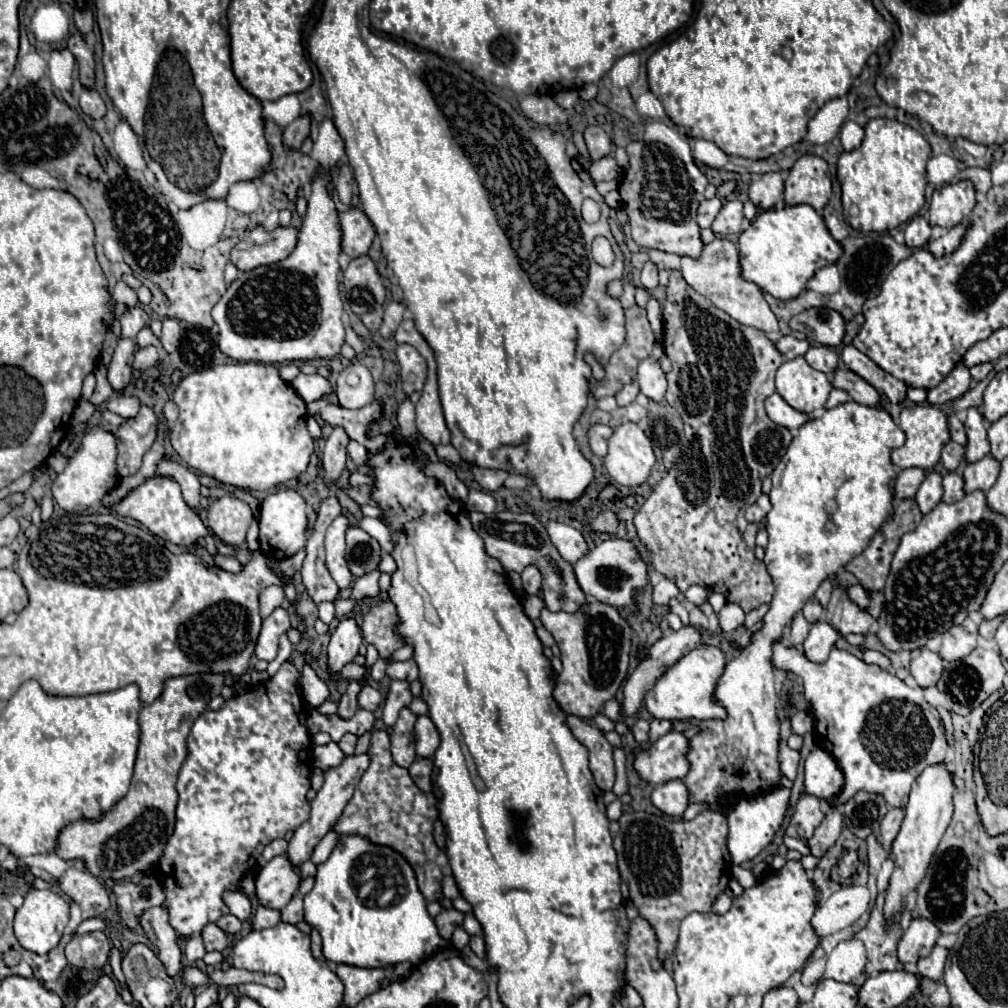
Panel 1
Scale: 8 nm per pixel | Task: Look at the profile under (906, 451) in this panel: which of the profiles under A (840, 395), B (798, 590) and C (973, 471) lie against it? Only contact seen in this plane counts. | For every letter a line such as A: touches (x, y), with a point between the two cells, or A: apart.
A: apart
B: touches (897, 447)
C: apart

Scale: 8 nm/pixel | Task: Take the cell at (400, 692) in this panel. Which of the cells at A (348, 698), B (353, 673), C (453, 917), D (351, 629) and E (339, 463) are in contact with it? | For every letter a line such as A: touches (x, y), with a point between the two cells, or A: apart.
A: apart
B: apart
C: apart
D: apart
E: apart

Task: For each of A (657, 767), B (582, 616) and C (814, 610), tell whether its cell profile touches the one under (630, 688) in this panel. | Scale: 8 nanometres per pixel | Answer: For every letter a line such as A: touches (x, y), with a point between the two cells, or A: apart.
A: apart
B: touches (626, 677)
C: apart

